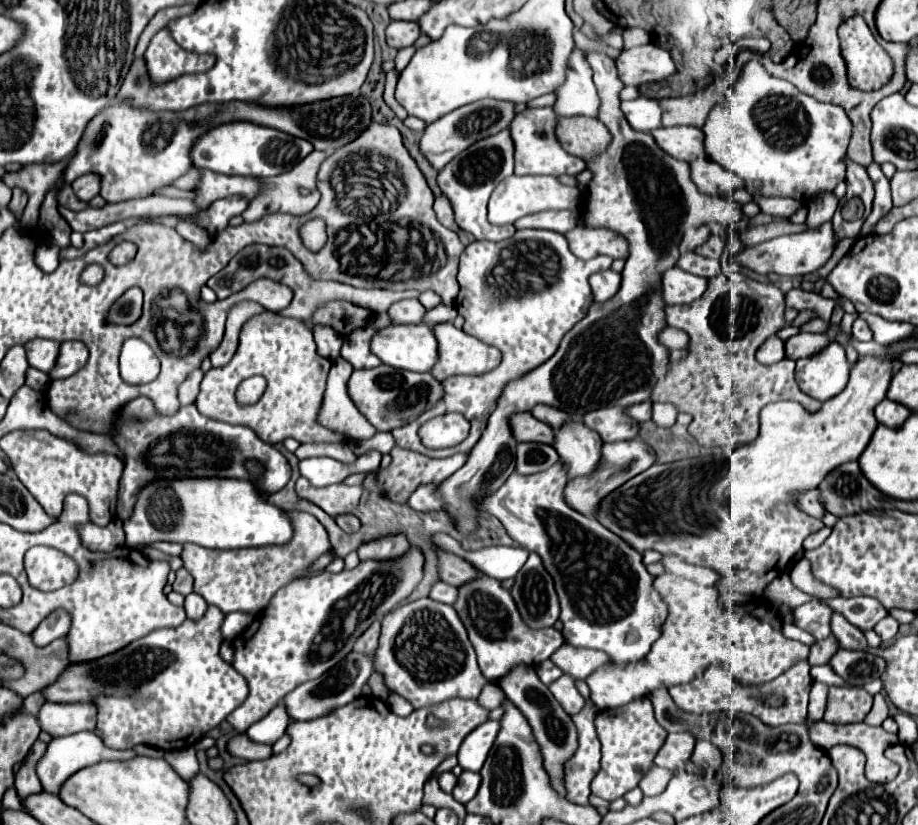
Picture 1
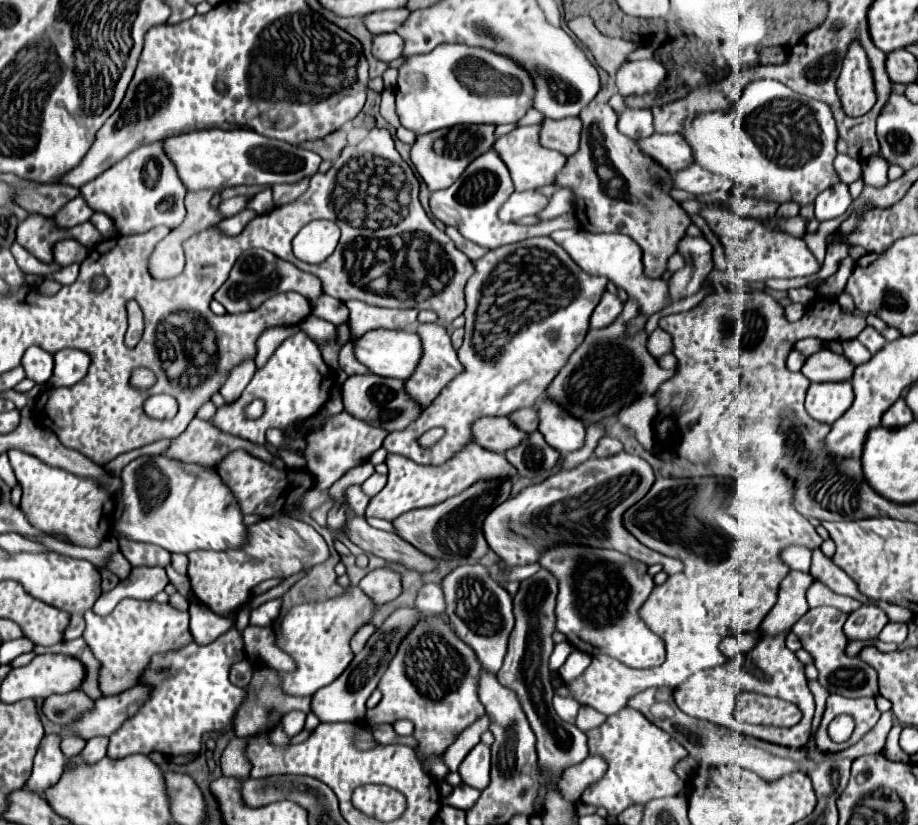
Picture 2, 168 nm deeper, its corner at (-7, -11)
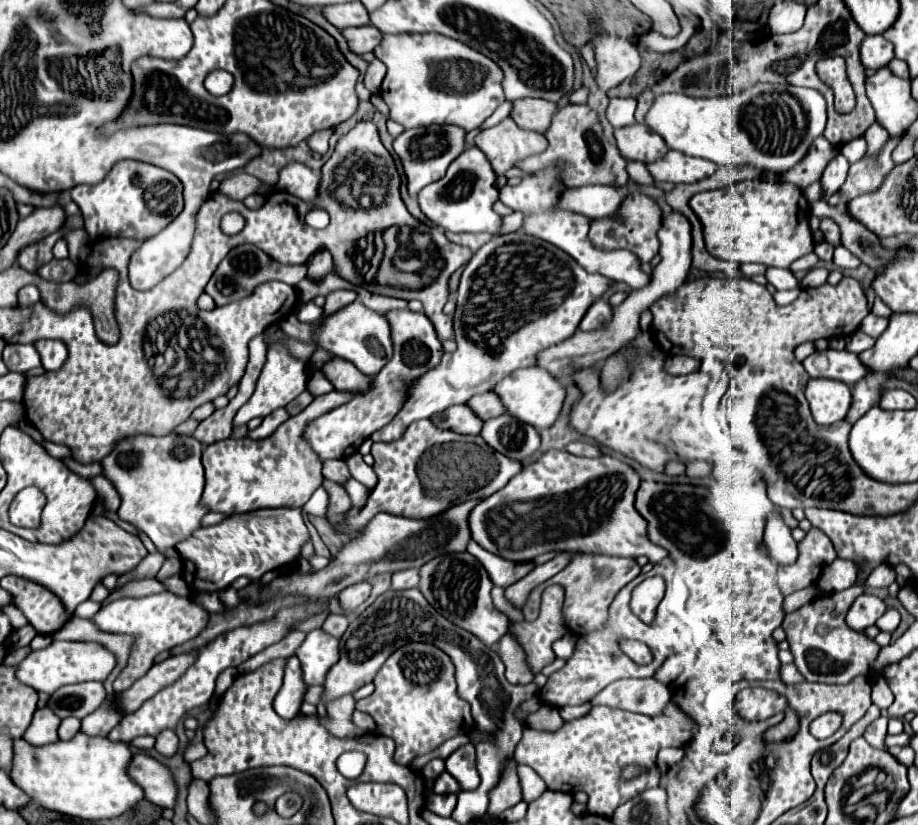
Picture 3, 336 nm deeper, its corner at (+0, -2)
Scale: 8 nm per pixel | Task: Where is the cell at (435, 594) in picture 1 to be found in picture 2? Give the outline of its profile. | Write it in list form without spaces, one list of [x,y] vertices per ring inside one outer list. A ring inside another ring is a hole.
[[[432,582],[424,584],[418,590],[414,604],[424,614],[442,614],[444,612],[444,592],[440,592],[440,584],[432,584]]]

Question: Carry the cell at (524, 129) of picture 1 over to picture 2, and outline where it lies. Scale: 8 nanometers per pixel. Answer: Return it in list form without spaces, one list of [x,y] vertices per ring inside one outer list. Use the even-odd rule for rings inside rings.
[[[538,126],[514,128],[512,132],[496,138],[496,144],[492,146],[492,150],[496,150],[498,156],[502,158],[502,162],[508,166],[512,184],[518,192],[520,190],[534,190],[534,188],[546,186],[546,184],[554,184],[556,172],[560,172],[560,168],[566,164],[566,158],[560,152],[546,150],[544,146],[540,146]]]

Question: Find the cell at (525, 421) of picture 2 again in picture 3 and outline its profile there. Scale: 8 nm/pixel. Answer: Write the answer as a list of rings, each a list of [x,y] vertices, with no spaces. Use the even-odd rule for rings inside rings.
[[[483,393],[483,395],[475,395],[473,399],[469,399],[469,407],[473,411],[477,411],[477,415],[481,419],[491,419],[497,415],[505,415],[505,405],[501,403],[501,397],[495,393]]]

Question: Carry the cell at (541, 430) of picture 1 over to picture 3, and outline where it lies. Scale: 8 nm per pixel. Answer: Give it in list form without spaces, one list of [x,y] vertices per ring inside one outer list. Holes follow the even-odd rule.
[[[453,405],[445,409],[441,415],[433,415],[431,421],[441,429],[449,429],[465,435],[479,435],[485,421],[477,419],[477,413],[467,405]]]

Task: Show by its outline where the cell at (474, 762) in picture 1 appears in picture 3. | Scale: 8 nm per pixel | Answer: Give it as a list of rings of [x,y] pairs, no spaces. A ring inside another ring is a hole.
[[[461,745],[455,753],[445,759],[447,771],[459,781],[461,789],[475,789],[479,785],[479,775],[475,767],[475,745]]]

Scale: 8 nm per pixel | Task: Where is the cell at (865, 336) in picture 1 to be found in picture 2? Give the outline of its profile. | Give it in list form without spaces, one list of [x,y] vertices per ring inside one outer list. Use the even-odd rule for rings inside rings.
[[[866,326],[866,328],[858,334],[858,340],[860,340],[872,354],[876,354],[876,352],[886,344],[886,338],[884,338],[878,330],[874,330],[872,326]]]

